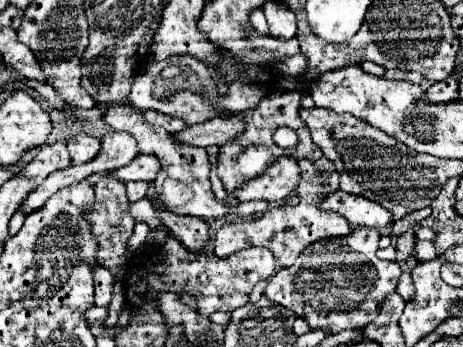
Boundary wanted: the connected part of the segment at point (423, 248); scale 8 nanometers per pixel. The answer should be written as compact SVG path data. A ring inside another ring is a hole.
M416 240L415 250L421 260L433 260L433 258L437 258L433 241Z

